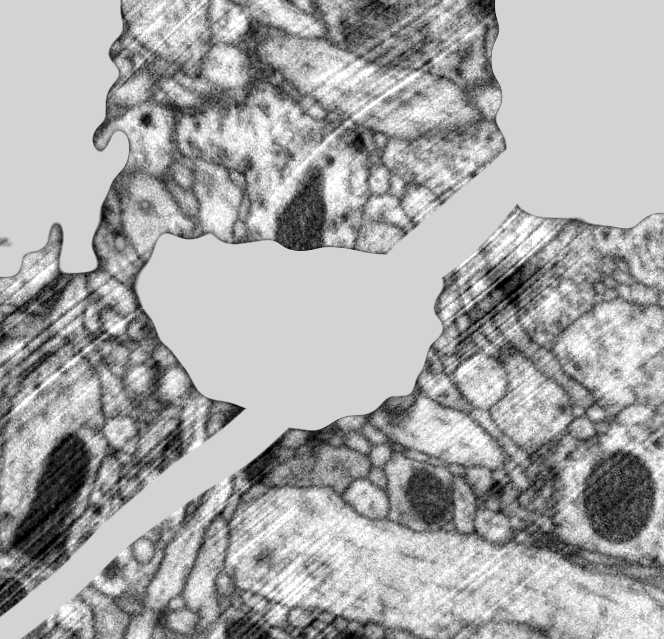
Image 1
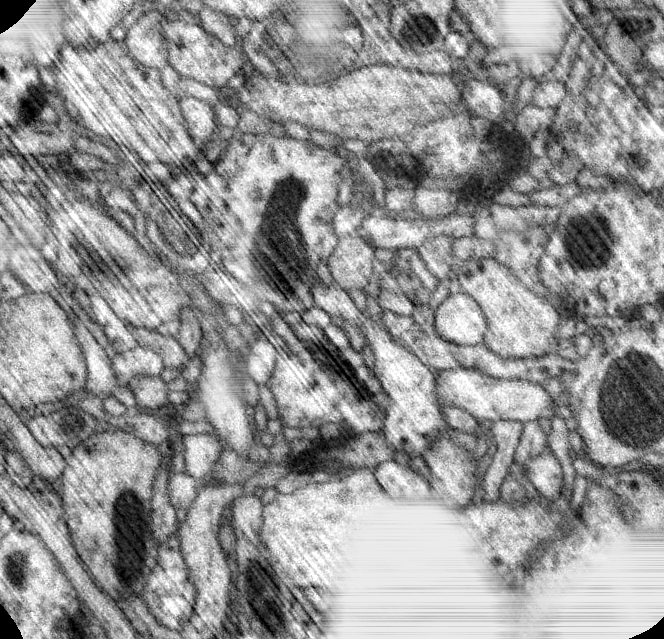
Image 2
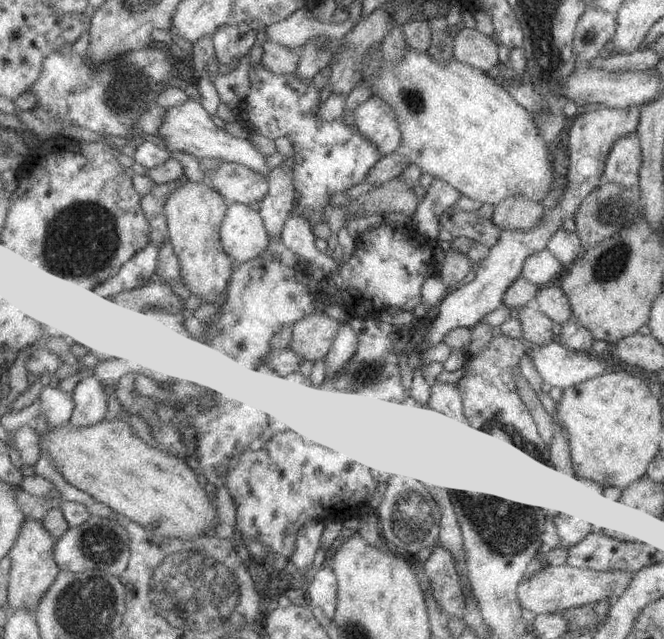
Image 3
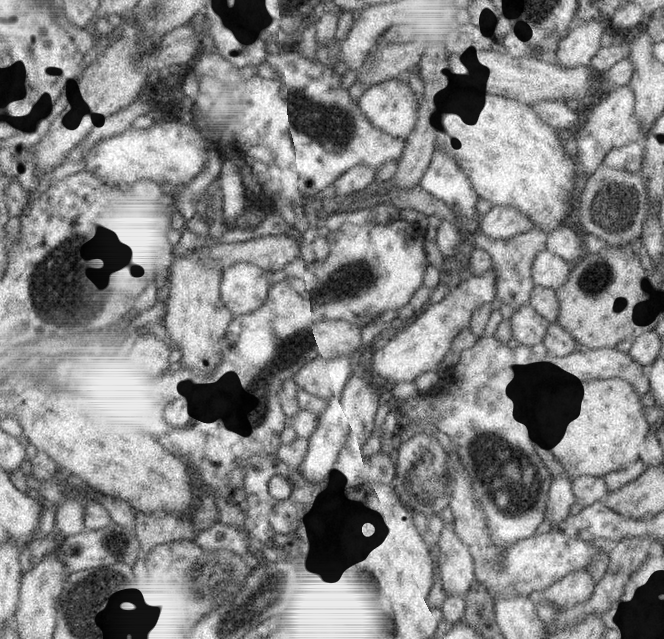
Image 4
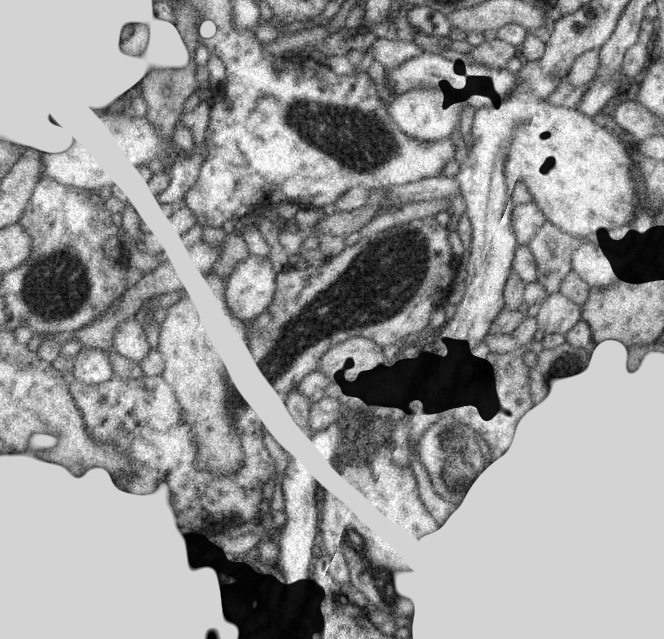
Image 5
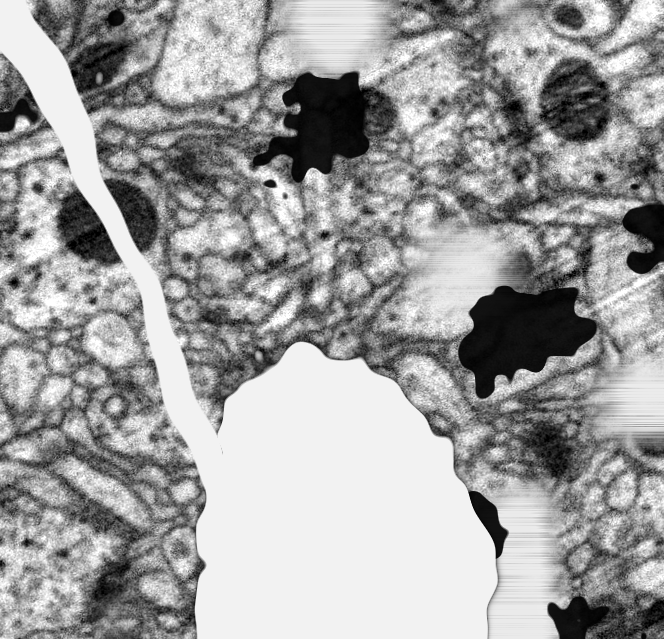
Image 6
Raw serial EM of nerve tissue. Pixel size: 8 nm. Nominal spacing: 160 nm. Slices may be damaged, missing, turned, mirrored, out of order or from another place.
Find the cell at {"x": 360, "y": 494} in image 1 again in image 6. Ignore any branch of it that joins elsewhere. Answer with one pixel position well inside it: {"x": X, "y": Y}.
{"x": 81, "y": 247}

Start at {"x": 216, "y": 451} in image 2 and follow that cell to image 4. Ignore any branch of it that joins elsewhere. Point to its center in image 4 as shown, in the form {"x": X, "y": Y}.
{"x": 548, "y": 270}

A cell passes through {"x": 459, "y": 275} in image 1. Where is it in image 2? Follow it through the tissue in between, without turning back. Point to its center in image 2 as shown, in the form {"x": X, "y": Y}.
{"x": 432, "y": 203}

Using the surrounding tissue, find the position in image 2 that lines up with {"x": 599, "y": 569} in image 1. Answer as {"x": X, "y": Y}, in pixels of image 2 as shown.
{"x": 648, "y": 476}

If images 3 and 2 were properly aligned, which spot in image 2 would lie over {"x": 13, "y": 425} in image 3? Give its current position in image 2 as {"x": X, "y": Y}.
{"x": 554, "y": 89}

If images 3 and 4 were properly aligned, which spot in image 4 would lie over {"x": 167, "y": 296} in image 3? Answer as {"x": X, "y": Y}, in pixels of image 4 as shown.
{"x": 161, "y": 336}

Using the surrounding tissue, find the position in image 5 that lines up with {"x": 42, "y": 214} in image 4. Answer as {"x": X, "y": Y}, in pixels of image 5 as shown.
{"x": 28, "y": 213}

